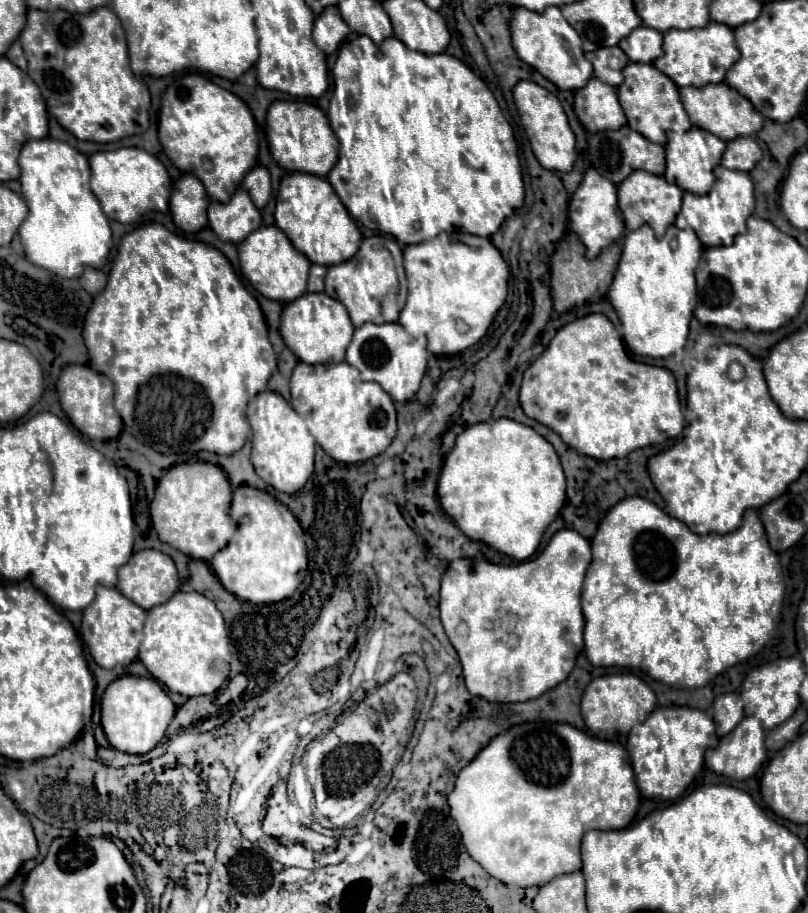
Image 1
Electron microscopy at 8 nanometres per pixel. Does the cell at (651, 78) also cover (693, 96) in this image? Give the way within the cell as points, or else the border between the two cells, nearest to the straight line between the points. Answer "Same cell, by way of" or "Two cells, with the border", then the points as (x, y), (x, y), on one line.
Two cells, with the border (679, 88), (680, 98), (683, 102), (683, 107), (687, 112), (688, 118), (690, 119), (692, 126)

